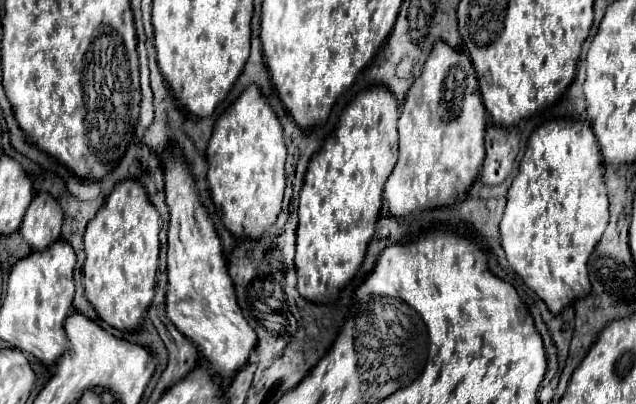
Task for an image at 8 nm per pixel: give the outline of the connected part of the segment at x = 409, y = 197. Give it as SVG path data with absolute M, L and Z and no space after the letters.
M434 43L422 75L414 79L398 121L398 163L384 185L390 215L408 217L422 209L456 203L476 181L484 161L486 109L470 57L450 45Z

